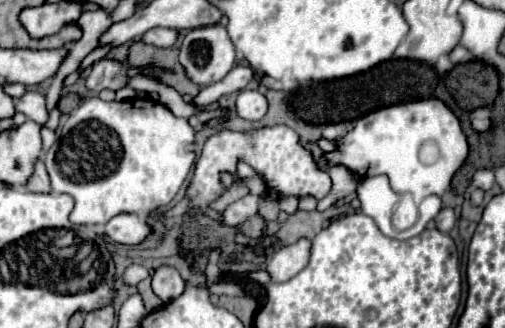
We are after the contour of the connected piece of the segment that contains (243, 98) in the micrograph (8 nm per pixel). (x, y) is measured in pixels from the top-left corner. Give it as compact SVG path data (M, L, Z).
M242 90L236 98L236 112L248 120L260 120L266 114L266 96L258 90Z

